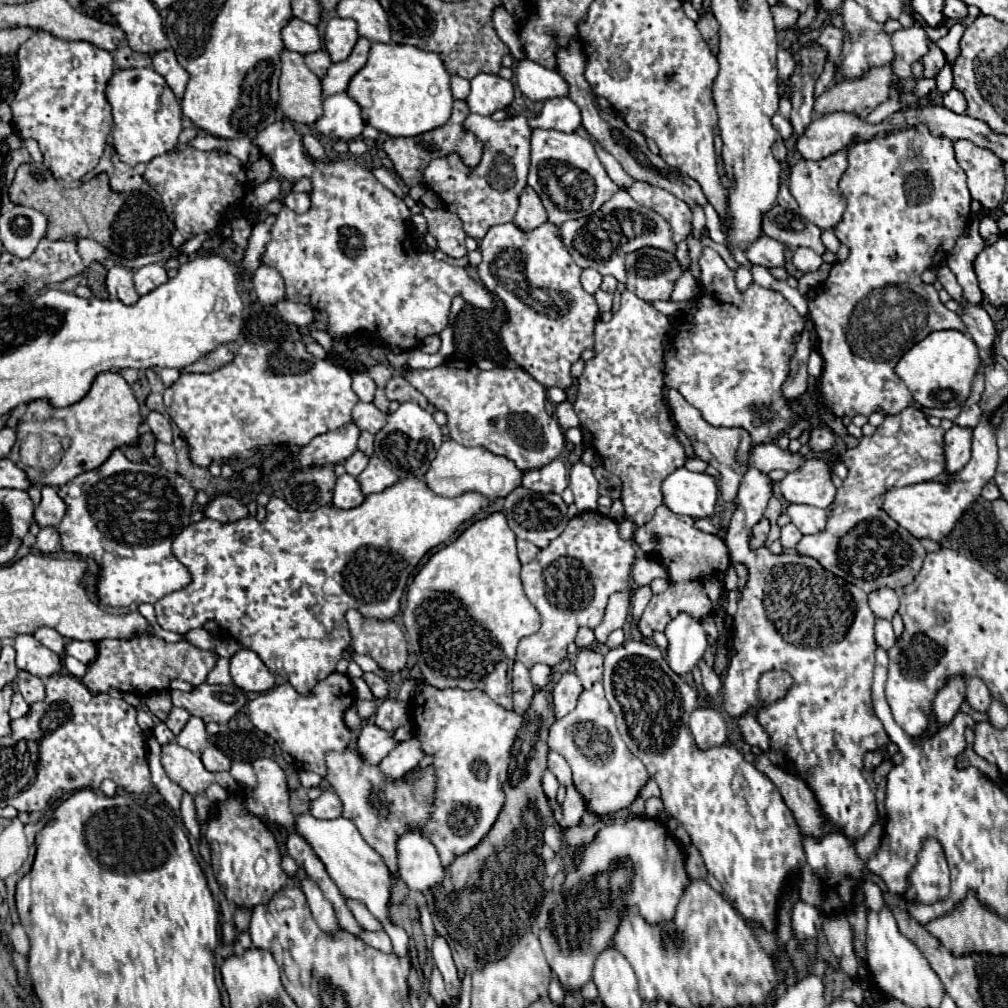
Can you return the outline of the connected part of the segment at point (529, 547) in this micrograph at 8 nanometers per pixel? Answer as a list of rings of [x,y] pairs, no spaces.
[[[518,540],[518,558],[522,564],[532,562],[536,558],[536,554],[538,554],[538,548],[534,544],[530,544],[526,540]]]

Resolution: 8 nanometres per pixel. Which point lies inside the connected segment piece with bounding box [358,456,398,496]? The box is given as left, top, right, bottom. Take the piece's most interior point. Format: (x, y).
(376, 477)

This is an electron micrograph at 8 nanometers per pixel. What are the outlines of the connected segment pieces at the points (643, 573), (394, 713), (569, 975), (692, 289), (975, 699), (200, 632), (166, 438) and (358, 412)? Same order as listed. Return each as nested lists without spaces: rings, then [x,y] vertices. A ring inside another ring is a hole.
[[[640,558],[640,560],[634,562],[632,580],[634,580],[636,588],[650,586],[650,582],[656,580],[656,578],[668,578],[668,572],[666,572],[666,568],[662,564],[658,564],[652,558]]]
[[[386,698],[378,706],[376,716],[374,716],[374,724],[388,732],[394,732],[398,726],[402,726],[406,722],[408,722],[408,706],[400,700],[392,700],[392,698]]]
[[[638,816],[624,824],[602,826],[596,838],[578,854],[576,868],[566,874],[562,888],[548,890],[538,910],[538,938],[550,970],[556,972],[566,990],[580,990],[592,980],[598,954],[610,948],[622,920],[622,910],[636,906],[648,924],[668,922],[674,918],[688,882],[684,854],[660,820]],[[588,860],[596,860],[600,866],[590,870]]]
[[[682,268],[682,276],[678,278],[674,292],[672,292],[672,300],[674,302],[688,302],[692,300],[696,294],[696,280],[692,276],[690,268]]]
[[[970,678],[968,690],[966,690],[966,702],[978,712],[986,712],[990,706],[990,700],[992,700],[992,694],[988,686],[980,678]]]
[[[203,628],[191,630],[185,634],[184,639],[202,650],[215,650],[215,639]]]
[[[150,412],[146,422],[148,422],[148,426],[158,442],[172,444],[172,426],[170,426],[168,418],[164,418],[160,412]]]
[[[358,402],[358,404],[354,406],[352,418],[354,418],[354,424],[356,424],[360,430],[366,430],[366,432],[376,434],[376,432],[386,424],[388,414],[384,414],[382,410],[378,410],[374,404]]]

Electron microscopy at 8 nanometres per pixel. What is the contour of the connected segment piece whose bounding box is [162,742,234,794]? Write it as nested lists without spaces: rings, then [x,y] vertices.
[[[176,742],[162,746],[162,766],[168,778],[190,794],[202,794],[214,780],[218,780],[224,788],[234,790],[234,780],[228,772],[208,772],[198,754],[178,746]]]

